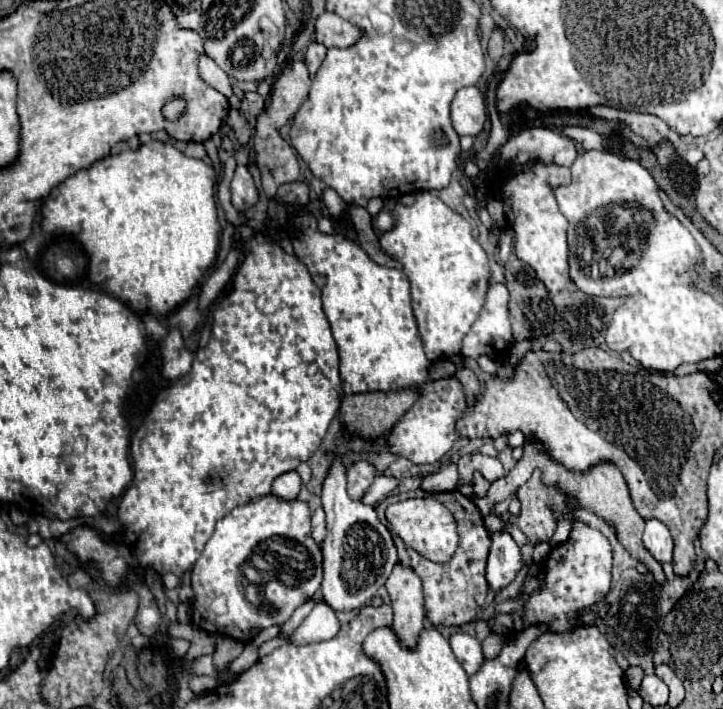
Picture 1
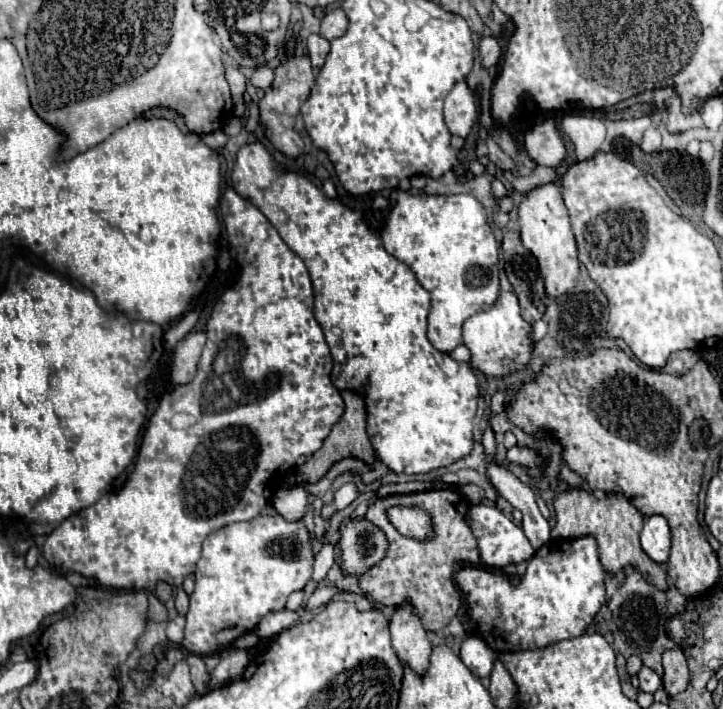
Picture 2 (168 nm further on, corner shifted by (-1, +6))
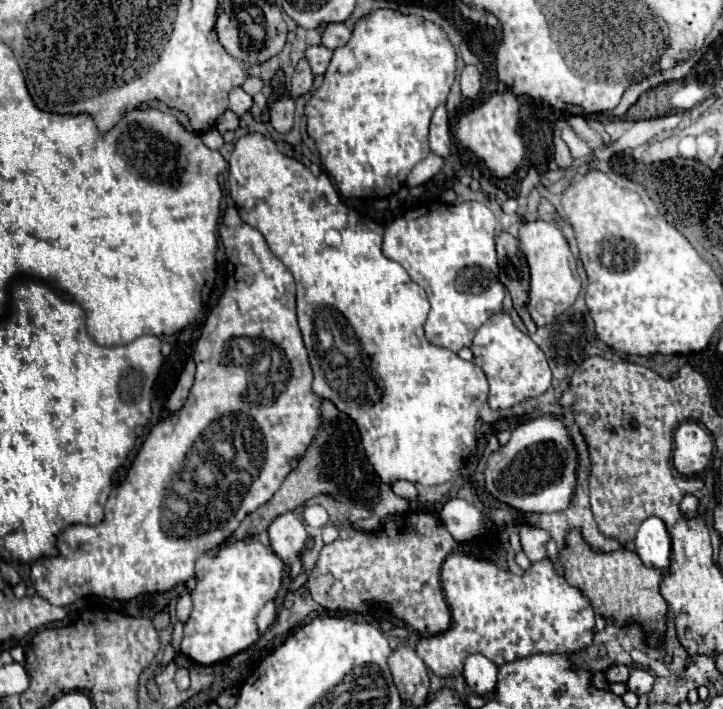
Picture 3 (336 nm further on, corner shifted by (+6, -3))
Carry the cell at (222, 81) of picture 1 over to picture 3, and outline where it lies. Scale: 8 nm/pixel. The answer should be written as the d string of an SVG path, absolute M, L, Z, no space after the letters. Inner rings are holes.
M233 88L229 92L229 110L233 110L237 116L245 114L253 104L253 98L243 88Z

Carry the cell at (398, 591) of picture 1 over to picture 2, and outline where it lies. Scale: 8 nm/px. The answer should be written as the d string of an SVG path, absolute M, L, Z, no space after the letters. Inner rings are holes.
M404 605L396 609L390 619L390 633L400 663L408 665L416 675L424 675L430 665L432 645L412 607Z

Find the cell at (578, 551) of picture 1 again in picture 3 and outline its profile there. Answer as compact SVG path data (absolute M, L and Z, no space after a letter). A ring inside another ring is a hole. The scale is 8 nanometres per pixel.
M453 552L443 562L441 574L445 598L451 608L451 626L443 634L421 638L415 648L423 662L439 676L461 674L463 660L471 652L479 652L501 666L503 662L513 662L531 654L573 654L589 646L593 640L595 610L591 600L577 586L567 584L567 580L555 572L555 566L549 558L531 564L529 570L525 570L521 576L515 576L511 572L503 572L491 560L479 560L467 552Z

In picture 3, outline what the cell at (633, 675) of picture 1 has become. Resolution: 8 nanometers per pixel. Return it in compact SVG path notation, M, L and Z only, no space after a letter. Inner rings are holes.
M623 664L611 666L611 668L605 672L605 676L607 676L607 680L609 680L611 684L615 684L615 682L627 682L627 680L629 680L629 674L631 674L631 668L627 668L627 666L623 666Z

